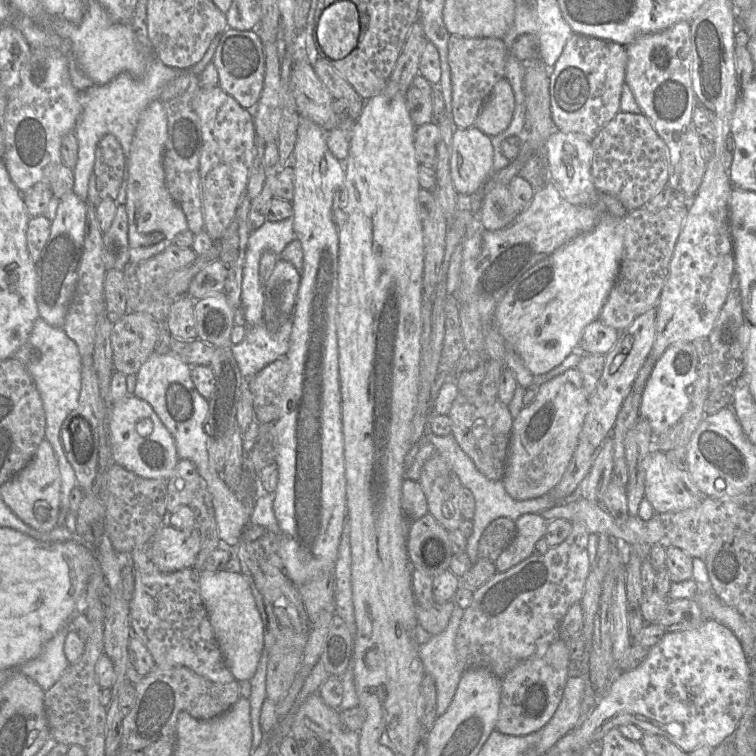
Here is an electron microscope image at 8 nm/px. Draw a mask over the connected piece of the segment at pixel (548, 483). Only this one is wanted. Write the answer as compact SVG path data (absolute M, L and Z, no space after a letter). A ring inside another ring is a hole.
M571 368L538 387L535 399L513 420L502 478L506 492L513 499L541 497L560 482L579 443L588 403L589 397L577 368Z

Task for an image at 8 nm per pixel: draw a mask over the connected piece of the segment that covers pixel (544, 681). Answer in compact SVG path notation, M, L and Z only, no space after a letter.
M561 639L548 645L544 653L530 656L502 679L496 730L519 736L542 728L555 713L568 678L569 650Z

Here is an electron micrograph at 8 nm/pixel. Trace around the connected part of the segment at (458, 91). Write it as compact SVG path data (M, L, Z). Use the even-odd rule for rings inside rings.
M450 35L448 62L452 84L452 117L456 128L474 126L494 85L505 79L505 67L510 49L500 38L464 38Z

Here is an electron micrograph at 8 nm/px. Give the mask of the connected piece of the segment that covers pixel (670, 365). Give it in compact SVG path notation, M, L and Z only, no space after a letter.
M690 342L668 347L656 362L647 381L640 405L640 417L646 419L652 433L664 433L681 421L691 403L698 374L698 355Z

